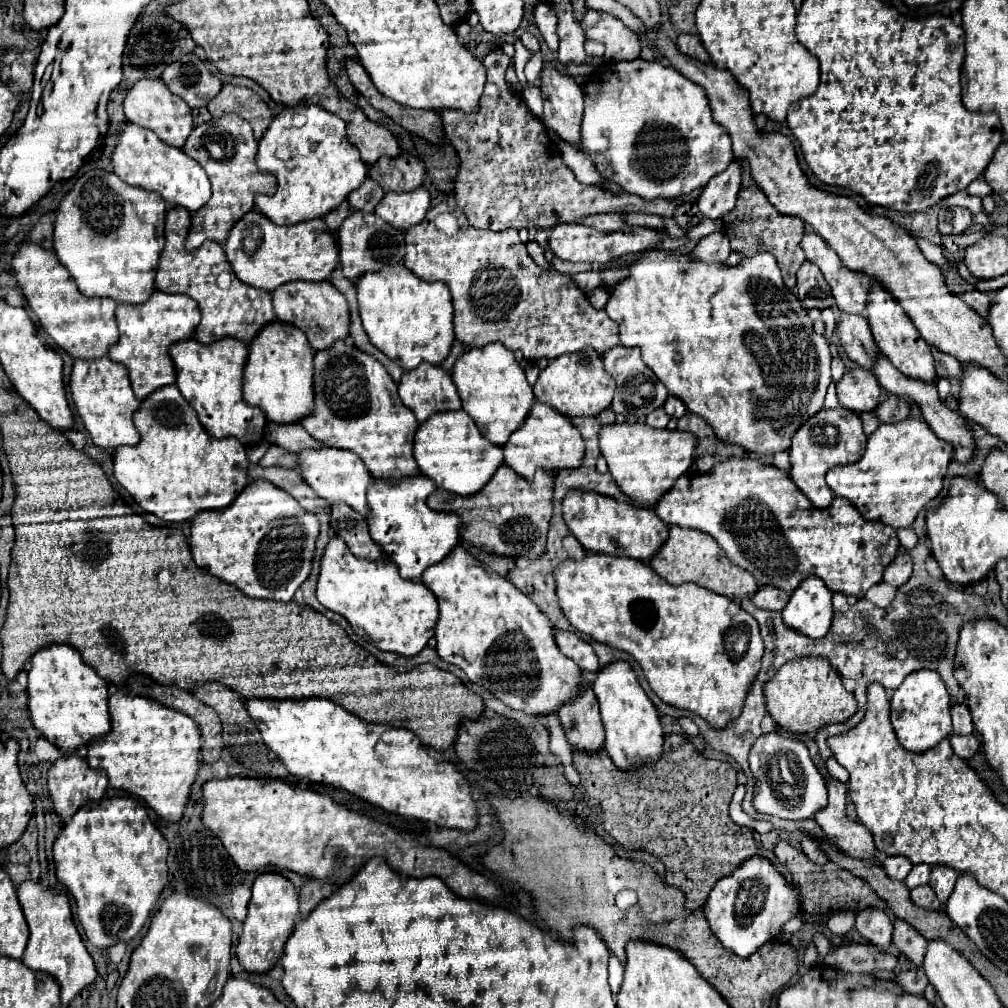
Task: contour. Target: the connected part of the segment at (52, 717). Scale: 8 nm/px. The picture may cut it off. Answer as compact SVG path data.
M50 645L32 657L32 669L28 671L28 709L34 727L64 753L72 753L78 747L84 747L94 739L108 735L112 727L108 713L108 683L82 661L76 649L68 645Z

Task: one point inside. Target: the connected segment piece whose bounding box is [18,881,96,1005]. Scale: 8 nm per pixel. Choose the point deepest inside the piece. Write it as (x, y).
(55, 946)

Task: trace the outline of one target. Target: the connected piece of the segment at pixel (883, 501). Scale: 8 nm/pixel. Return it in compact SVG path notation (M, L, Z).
M908 417L898 423L880 425L866 443L864 457L852 465L840 465L826 475L834 495L848 499L864 519L880 521L894 529L910 527L920 509L938 497L944 485L954 447L938 439L924 419Z

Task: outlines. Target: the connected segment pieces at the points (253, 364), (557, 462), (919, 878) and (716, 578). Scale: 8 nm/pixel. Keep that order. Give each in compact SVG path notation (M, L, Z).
M282 321L276 325L266 325L264 331L256 335L250 343L248 365L244 371L244 401L252 407L260 407L266 413L266 419L278 425L294 425L300 423L304 417L312 415L314 411L314 349L308 345L306 335L296 329L288 327Z
M534 403L528 421L524 421L524 425L512 433L508 445L504 445L504 459L506 465L512 467L518 475L522 475L526 481L532 481L536 469L578 469L584 459L584 441L580 431L570 423L566 415L556 413L550 405Z
M914 865L914 869L908 873L908 877L906 877L906 885L908 885L908 889L914 889L914 887L918 887L918 885L924 885L924 883L928 883L928 879L930 879L930 865Z
M670 527L670 537L660 553L652 557L650 567L666 579L670 585L682 585L682 583L696 583L700 587L706 587L714 593L720 593L730 599L744 599L748 595L754 595L758 591L758 583L752 577L752 573L736 567L726 553L716 545L716 539L712 539L708 533L694 531L694 529L682 529L682 527Z

